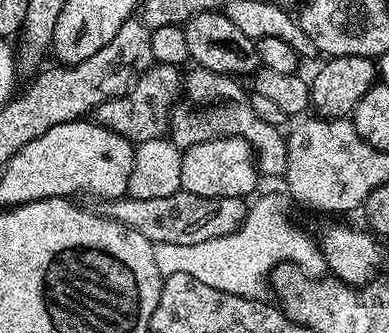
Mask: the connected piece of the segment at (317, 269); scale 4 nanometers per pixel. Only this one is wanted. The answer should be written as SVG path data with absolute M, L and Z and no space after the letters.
M262 196L255 204L251 203L244 222L232 234L208 238L208 242L192 242L192 246L176 246L176 242L154 245L156 270L160 270L164 278L172 274L188 274L190 278L204 282L204 286L212 286L212 290L251 298L267 295L267 285L265 288L262 283L265 280L267 283L277 264L294 264L307 276L321 277L327 271L322 249L290 221L286 211L291 201L282 196Z

